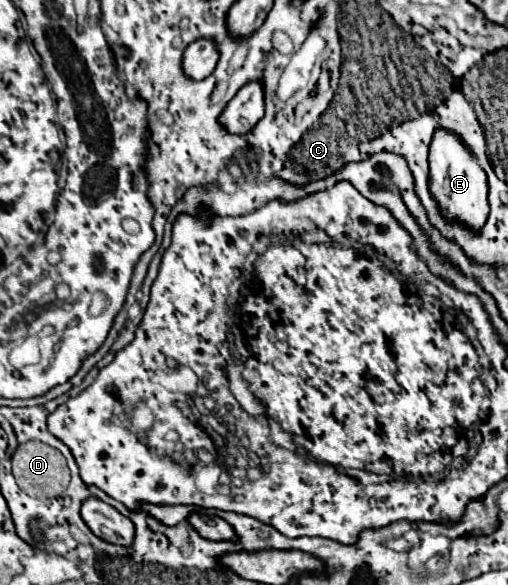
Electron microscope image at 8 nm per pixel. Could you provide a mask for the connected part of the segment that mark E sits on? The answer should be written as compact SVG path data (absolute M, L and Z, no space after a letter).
M437 131L429 149L429 191L435 197L441 215L465 225L469 231L477 233L483 229L489 215L487 177L461 139L447 131Z

